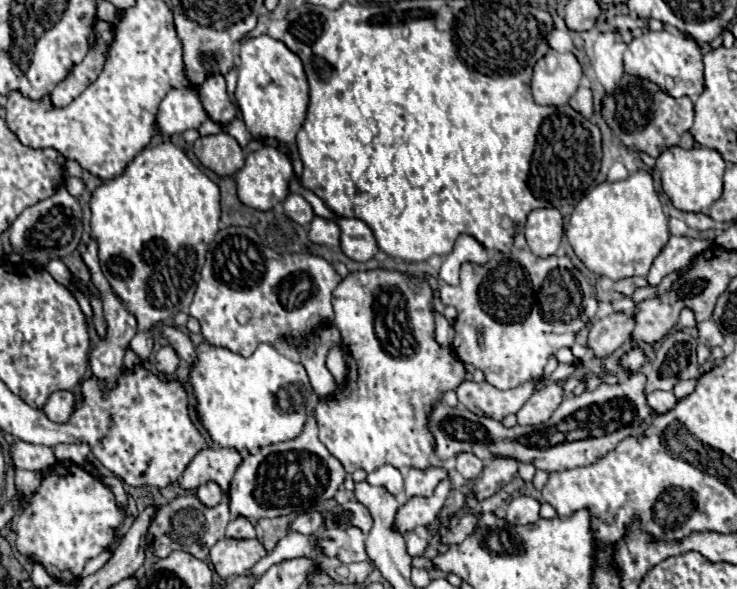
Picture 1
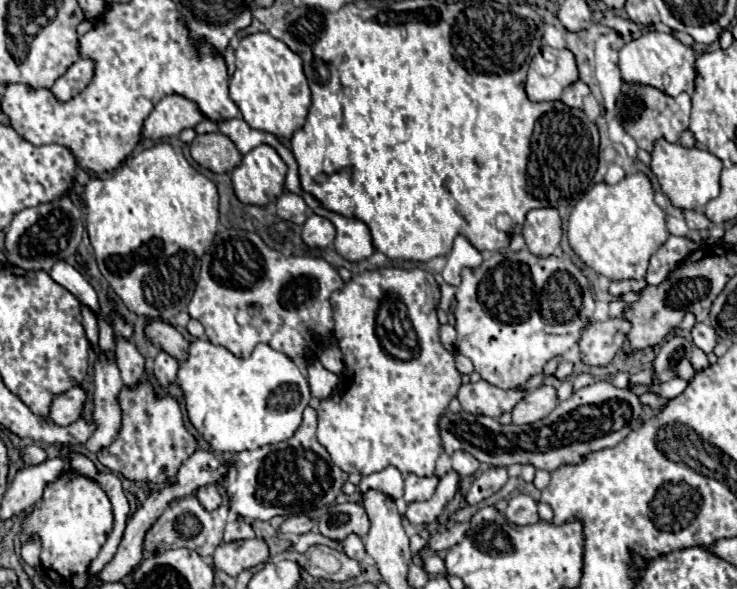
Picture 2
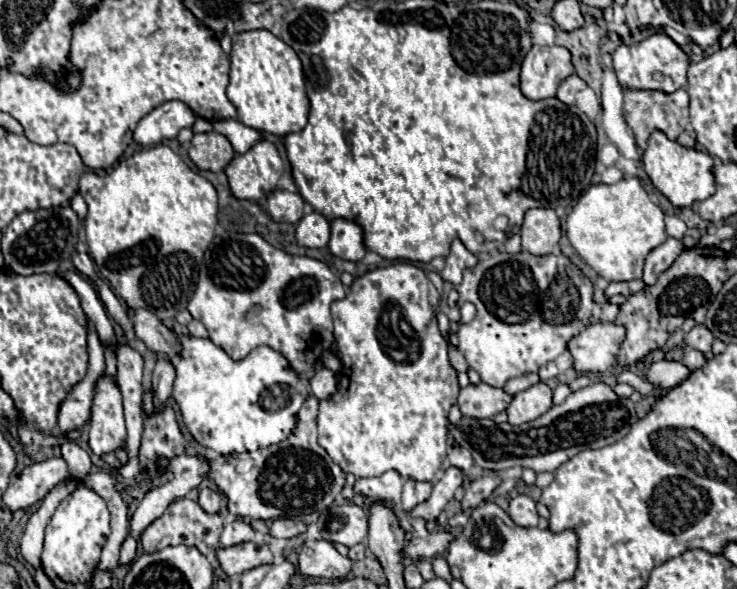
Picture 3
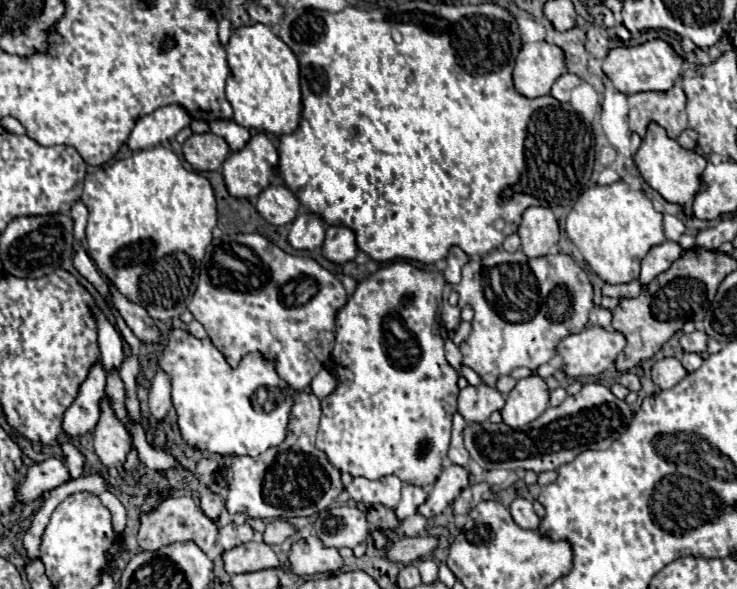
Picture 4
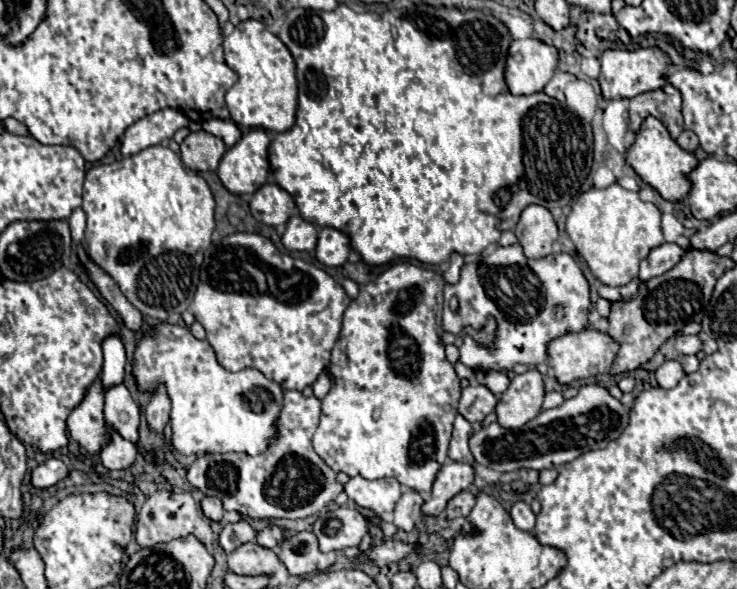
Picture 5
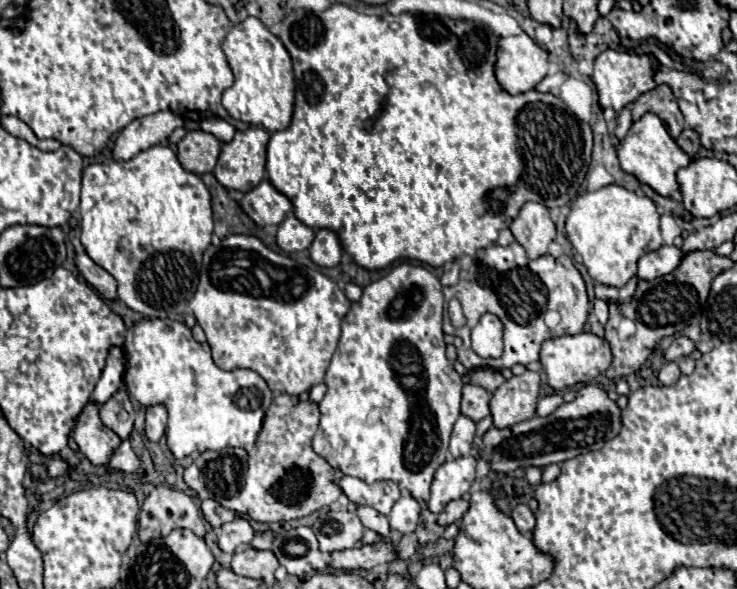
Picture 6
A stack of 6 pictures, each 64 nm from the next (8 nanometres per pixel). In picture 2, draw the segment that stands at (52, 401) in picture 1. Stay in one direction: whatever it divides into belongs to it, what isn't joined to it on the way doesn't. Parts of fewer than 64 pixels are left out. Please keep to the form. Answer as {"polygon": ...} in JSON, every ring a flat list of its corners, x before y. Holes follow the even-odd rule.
{"polygon":[[74,386,54,396,48,418,58,426,68,426,80,418,84,402,86,402,86,392,80,386]]}

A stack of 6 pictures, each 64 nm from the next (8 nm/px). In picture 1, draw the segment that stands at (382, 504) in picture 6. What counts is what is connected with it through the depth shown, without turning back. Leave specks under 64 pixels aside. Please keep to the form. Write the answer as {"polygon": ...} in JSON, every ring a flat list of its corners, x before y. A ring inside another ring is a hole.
{"polygon":[[380,466,378,470,374,470,374,472,368,474,366,482,372,484,372,486,384,486,384,488,386,488,388,492,392,492,394,496,396,496,398,492,402,492,402,488,404,488,402,474,400,474,400,470,394,468,394,466]]}

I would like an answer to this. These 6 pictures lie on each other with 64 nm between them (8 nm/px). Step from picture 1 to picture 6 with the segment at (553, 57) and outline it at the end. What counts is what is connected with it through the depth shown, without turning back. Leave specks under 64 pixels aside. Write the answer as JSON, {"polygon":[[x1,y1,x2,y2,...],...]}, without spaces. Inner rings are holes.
{"polygon":[[530,36,500,38,496,78,510,94,534,90,548,74,548,52]]}

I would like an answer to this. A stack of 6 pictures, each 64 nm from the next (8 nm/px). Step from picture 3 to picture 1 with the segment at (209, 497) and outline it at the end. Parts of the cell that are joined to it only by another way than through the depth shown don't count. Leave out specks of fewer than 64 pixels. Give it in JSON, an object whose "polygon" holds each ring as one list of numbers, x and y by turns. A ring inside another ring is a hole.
{"polygon":[[206,482,196,488,196,496,204,506,216,506,222,500,222,490,216,482]]}

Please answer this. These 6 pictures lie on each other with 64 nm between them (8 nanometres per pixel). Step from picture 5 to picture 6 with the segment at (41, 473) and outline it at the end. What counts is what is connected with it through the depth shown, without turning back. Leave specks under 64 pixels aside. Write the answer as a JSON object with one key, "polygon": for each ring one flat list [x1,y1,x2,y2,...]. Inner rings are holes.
{"polygon":[[54,458,54,460,48,462,46,478,48,478,48,480,56,480,56,478,60,478,62,474,66,474,66,470,68,470,68,464,66,464,64,460,60,460,60,458]]}

